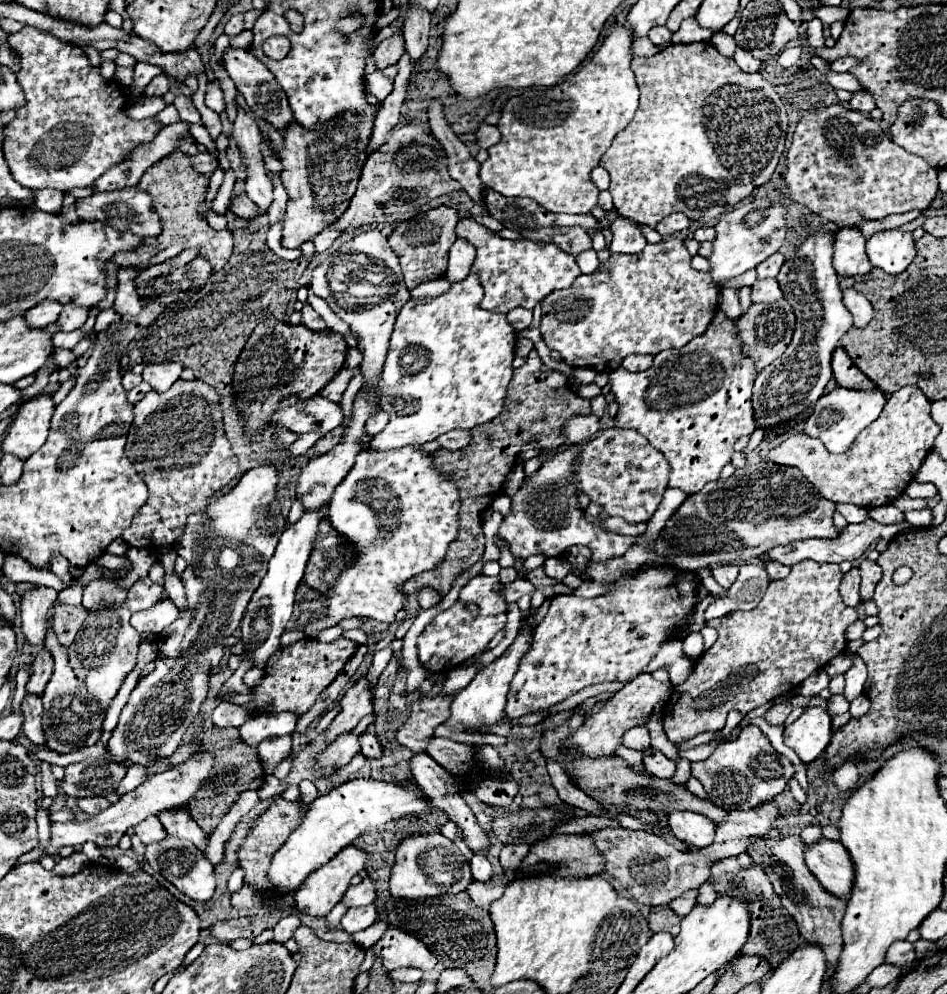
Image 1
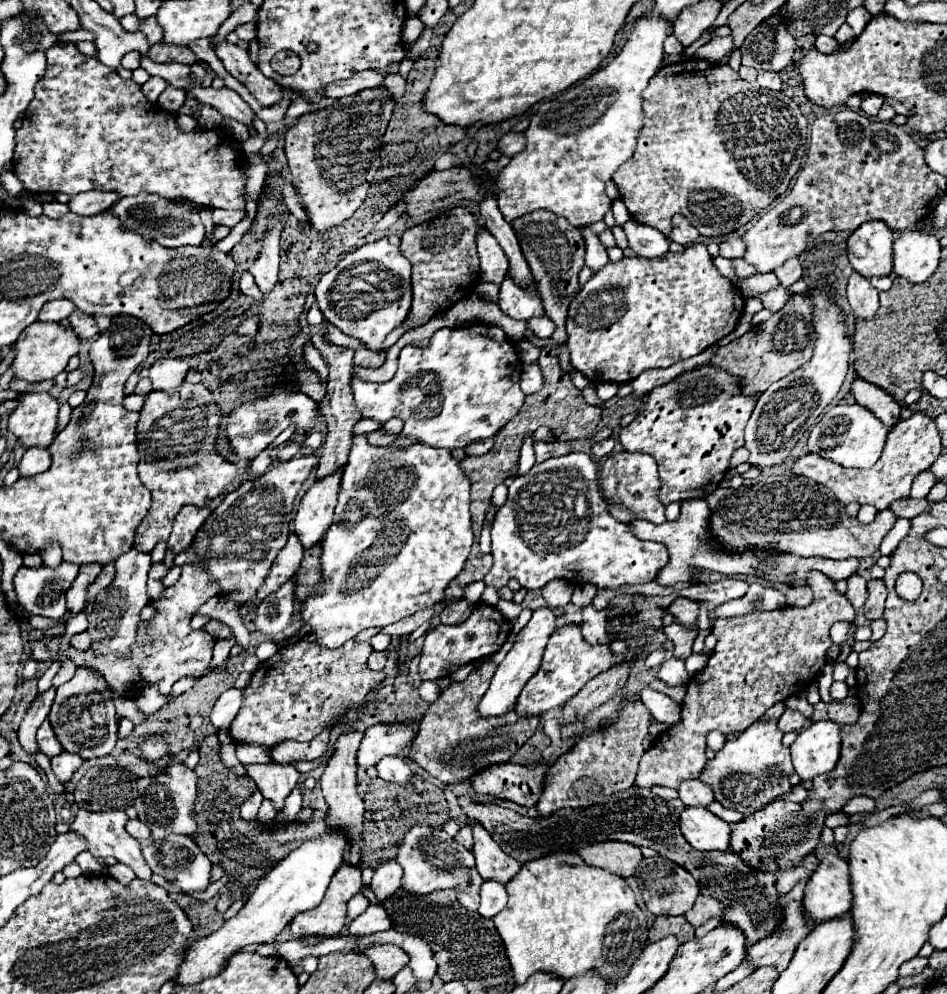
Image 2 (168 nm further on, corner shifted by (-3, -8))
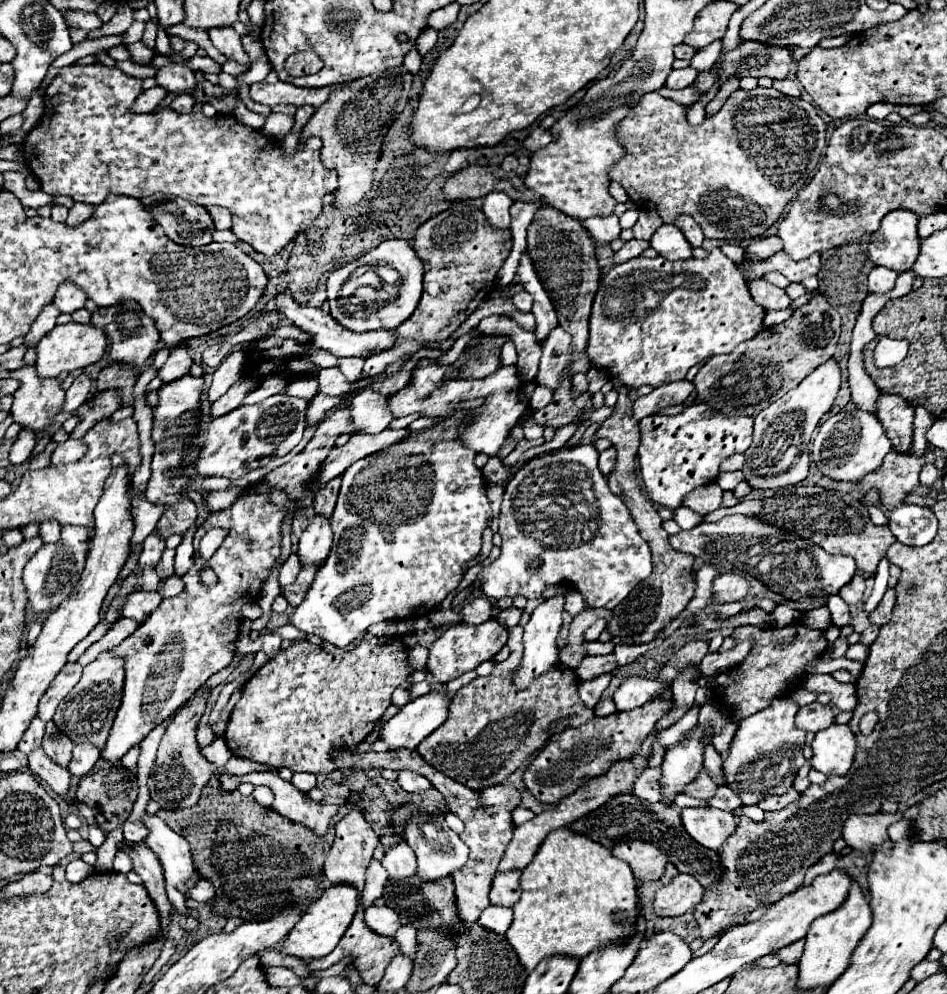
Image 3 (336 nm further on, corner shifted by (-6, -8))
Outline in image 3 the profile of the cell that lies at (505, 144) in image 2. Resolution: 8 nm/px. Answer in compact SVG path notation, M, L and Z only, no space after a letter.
M535 129L533 133L529 133L523 141L523 147L529 151L529 153L535 153L539 149L543 149L545 145L549 145L553 141L551 133L547 129Z

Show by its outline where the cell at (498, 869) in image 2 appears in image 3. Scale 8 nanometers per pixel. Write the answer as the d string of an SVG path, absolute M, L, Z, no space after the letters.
M495 871L493 883L491 883L491 903L499 903L505 907L513 907L521 895L519 891L519 877L521 871Z

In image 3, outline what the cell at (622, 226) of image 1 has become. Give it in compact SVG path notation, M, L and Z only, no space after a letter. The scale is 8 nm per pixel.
M661 225L653 237L649 239L649 245L669 261L675 259L689 259L691 257L691 245L683 237L683 233L675 225Z

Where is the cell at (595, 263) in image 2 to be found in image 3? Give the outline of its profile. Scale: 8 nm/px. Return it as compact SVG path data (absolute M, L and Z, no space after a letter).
M615 213L605 215L605 217L591 217L583 221L583 227L589 231L595 243L611 243L613 239L619 237L621 227L619 227L619 217Z

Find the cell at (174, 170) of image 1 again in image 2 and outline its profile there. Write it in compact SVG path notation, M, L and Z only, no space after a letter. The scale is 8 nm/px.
M248 271L242 273L239 280L239 287L245 295L251 296L254 300L263 299L263 294L258 288L254 277Z

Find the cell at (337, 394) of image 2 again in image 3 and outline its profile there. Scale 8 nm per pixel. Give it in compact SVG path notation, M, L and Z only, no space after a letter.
M335 477L335 479L325 483L315 493L315 499L313 499L315 511L319 511L319 513L323 513L327 517L333 513L333 507L335 507L335 501L337 501L337 493L339 493L339 483L341 483L341 477Z

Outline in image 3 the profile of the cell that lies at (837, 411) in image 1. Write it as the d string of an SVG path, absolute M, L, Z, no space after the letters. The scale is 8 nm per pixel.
M839 411L837 415L829 417L815 441L811 459L819 467L819 471L837 481L859 481L867 471L875 471L881 467L883 457L891 451L891 441L885 435L885 429L869 411Z

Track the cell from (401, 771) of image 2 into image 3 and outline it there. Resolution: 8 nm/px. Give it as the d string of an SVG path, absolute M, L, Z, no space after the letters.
M399 771L397 773L397 783L409 791L409 793L415 793L415 791L425 791L431 787L431 783L419 775L419 773L413 773L413 771Z

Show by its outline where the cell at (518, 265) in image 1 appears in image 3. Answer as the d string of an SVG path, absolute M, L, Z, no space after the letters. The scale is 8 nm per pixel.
M517 293L517 295L513 295L513 305L519 309L519 311L523 311L523 313L529 313L531 311L531 303L533 303L533 299L531 299L531 295L529 293Z

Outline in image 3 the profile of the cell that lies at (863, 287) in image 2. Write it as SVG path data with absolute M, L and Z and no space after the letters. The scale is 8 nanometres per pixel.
M873 267L867 275L867 291L869 293L889 293L895 285L897 271L891 271L887 267Z

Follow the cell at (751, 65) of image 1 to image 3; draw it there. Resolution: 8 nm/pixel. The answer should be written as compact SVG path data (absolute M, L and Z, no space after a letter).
M775 79L773 81L773 87L777 91L781 91L783 95L789 95L789 97L799 97L799 85L793 81L793 79Z

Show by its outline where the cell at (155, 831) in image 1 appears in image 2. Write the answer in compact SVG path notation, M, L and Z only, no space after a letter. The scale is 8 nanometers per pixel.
M132 819L126 823L126 831L134 837L134 839L150 839L150 829L140 821L140 819Z

